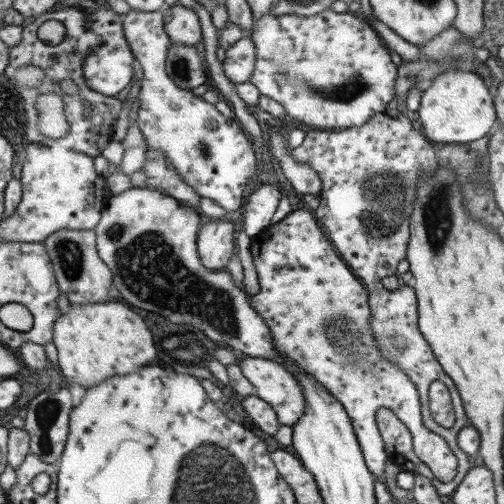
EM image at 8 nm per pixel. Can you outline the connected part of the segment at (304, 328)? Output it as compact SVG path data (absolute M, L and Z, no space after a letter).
M305 209L291 211L283 220L269 226L265 232L251 240L250 252L261 283L261 292L251 296L251 301L257 312L260 312L268 322L274 338L273 344L279 352L277 356L289 359L300 371L311 375L330 395L340 401L352 423L369 472L375 479L383 478L386 454L374 416L377 416L377 408L388 408L389 412L393 412L407 427L412 436L414 453L432 472L434 481L448 483L456 473L455 455L444 438L425 428L422 423L419 397L412 381L383 356L377 342L370 335L368 327L370 310L367 310L368 300L363 286L357 282L351 270L337 258L335 250L319 230L313 216L305 212Z

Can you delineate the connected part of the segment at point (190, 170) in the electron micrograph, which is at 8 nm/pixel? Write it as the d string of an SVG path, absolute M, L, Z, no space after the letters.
M131 10L124 17L124 31L127 33L128 43L131 44L144 76L140 84L140 106L136 121L148 140L148 146L161 149L175 165L177 172L201 197L212 198L227 211L237 215L241 211L241 206L245 204L247 186L251 184L251 178L255 178L257 174L257 154L247 134L241 130L235 119L227 118L215 108L215 103L205 102L199 95L192 94L189 89L181 88L169 76L167 60L174 43L164 27L164 16L164 10L157 12Z

